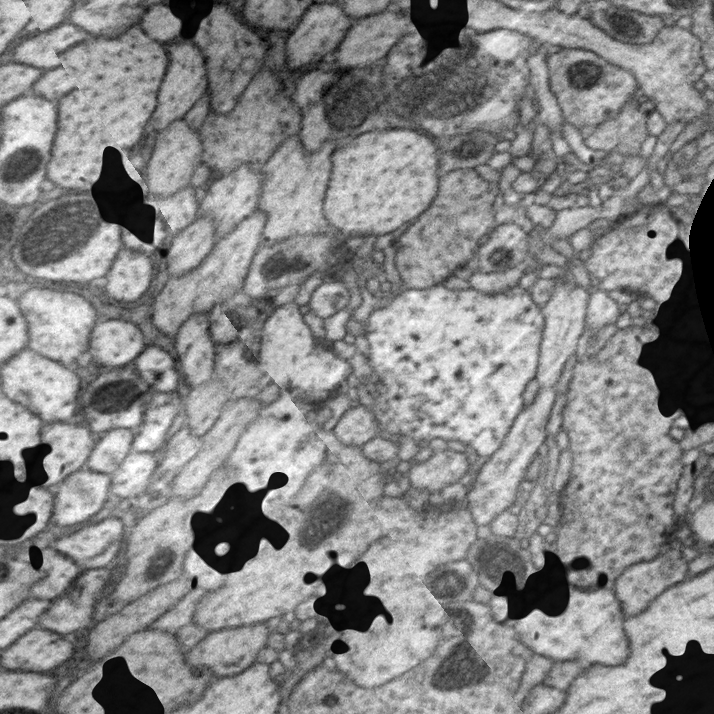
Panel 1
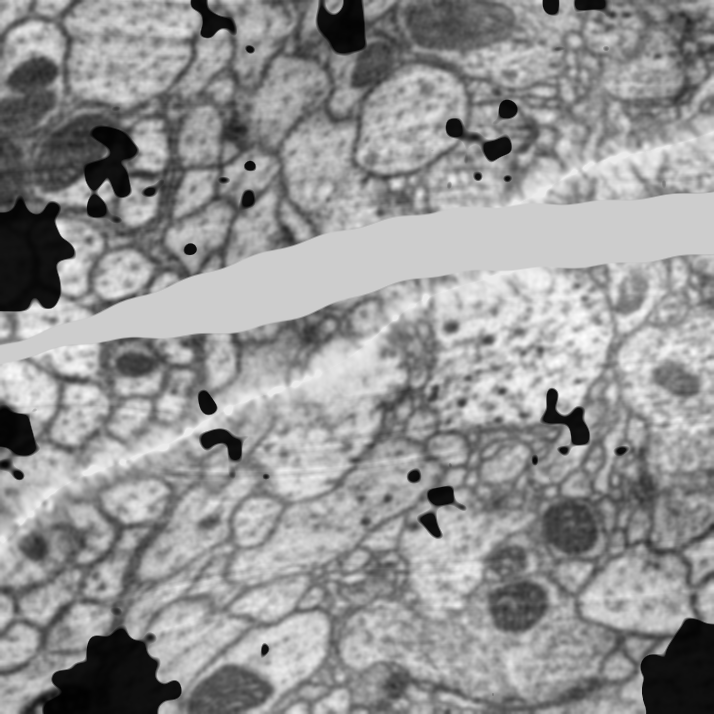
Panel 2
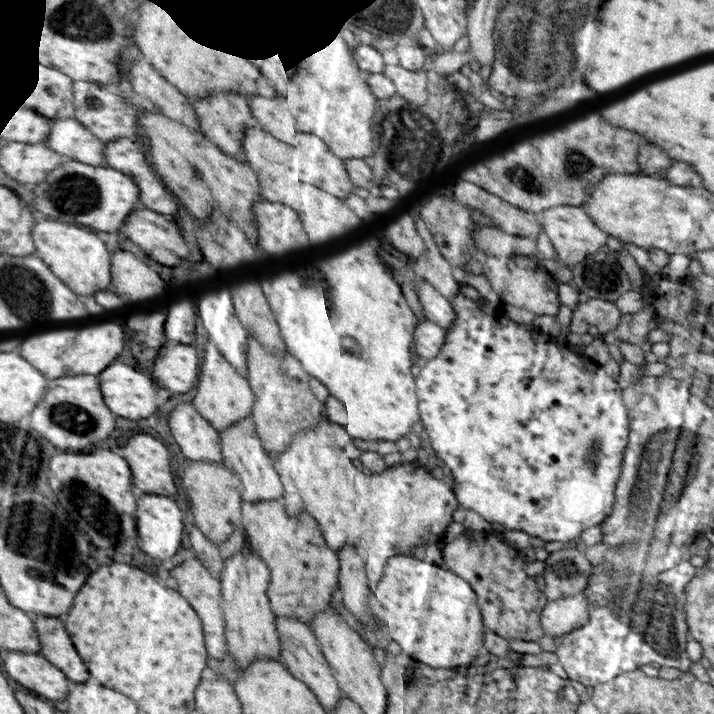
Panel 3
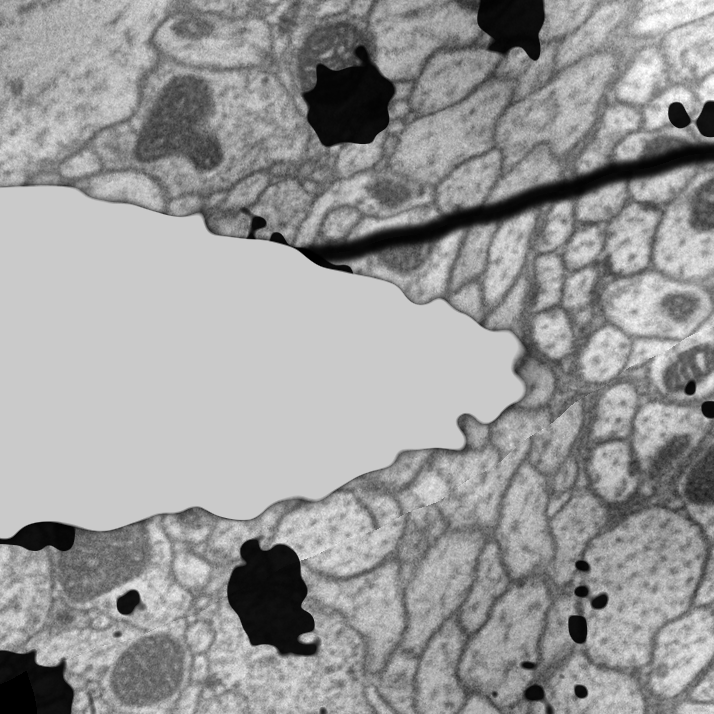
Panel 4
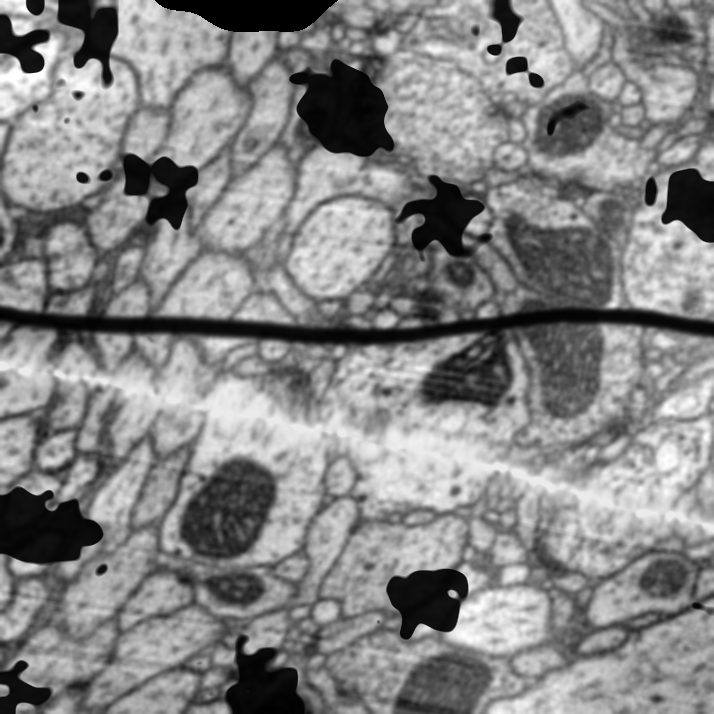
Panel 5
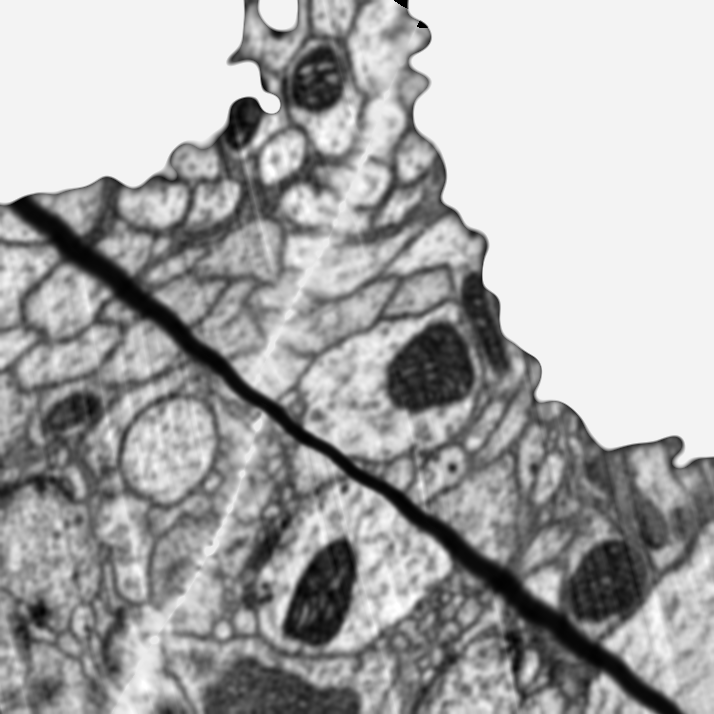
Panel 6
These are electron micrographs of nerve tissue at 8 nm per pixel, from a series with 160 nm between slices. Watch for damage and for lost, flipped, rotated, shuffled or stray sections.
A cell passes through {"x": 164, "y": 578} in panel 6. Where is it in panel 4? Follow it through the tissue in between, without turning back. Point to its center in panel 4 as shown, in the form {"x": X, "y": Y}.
{"x": 183, "y": 520}

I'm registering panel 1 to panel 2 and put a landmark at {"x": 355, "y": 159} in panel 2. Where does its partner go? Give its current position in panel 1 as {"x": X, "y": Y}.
{"x": 321, "y": 218}

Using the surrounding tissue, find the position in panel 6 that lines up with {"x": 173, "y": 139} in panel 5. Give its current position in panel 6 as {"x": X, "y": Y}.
{"x": 71, "y": 273}

